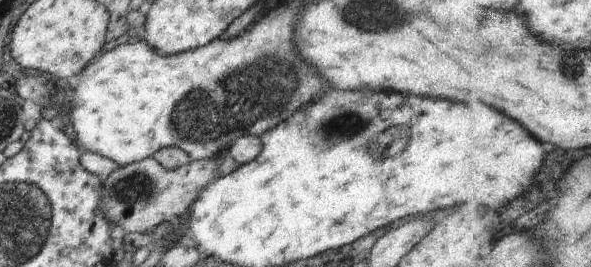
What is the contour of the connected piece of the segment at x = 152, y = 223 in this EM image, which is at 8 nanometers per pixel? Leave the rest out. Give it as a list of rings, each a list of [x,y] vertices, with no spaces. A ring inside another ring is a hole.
[[[221,154],[217,159],[191,160],[173,170],[162,167],[153,157],[122,166],[103,178],[100,209],[108,221],[118,223],[127,233],[142,233],[158,227],[164,221],[174,222],[178,219],[178,222],[182,222],[206,186],[220,177],[218,167],[226,156]]]

